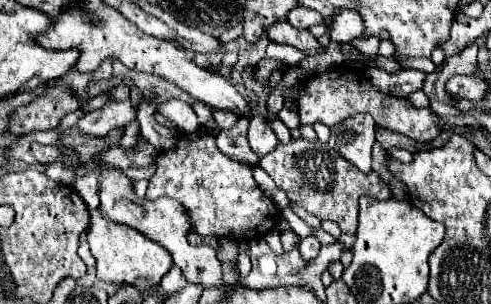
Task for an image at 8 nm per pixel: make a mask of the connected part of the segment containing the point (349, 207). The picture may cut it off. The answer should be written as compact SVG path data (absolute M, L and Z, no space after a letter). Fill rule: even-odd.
M292 140L288 146L278 144L274 152L266 154L260 164L272 180L288 194L292 202L306 208L320 220L332 220L340 226L342 234L356 234L358 228L358 198L368 194L378 200L388 200L390 188L378 178L376 172L362 174L354 164L338 156L328 144Z

